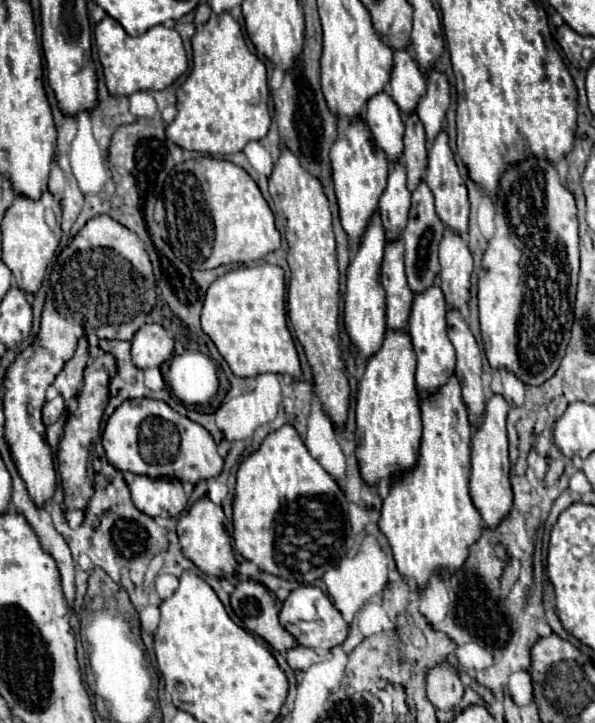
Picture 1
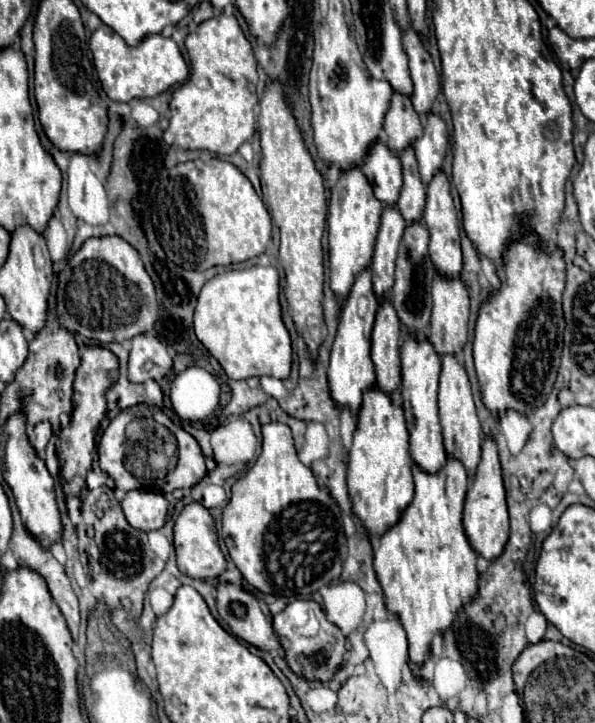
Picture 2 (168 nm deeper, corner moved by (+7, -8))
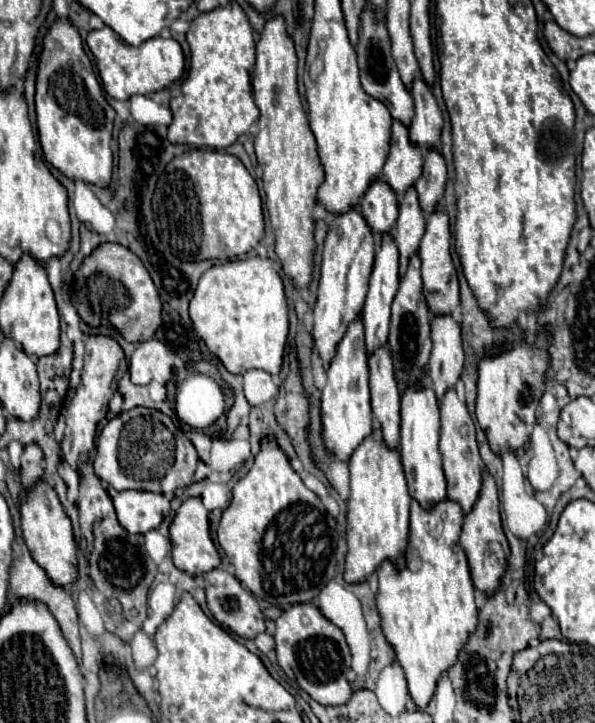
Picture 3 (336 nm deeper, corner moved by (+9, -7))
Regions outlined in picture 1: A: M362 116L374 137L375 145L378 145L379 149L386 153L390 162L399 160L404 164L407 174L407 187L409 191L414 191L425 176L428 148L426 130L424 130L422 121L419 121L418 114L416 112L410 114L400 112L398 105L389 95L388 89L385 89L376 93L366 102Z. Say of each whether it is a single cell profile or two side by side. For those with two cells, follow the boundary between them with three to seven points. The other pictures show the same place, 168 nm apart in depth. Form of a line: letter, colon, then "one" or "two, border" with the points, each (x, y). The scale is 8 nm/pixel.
A: two, border (403, 114), (404, 131), (402, 135), (402, 152), (398, 157), (399, 159)

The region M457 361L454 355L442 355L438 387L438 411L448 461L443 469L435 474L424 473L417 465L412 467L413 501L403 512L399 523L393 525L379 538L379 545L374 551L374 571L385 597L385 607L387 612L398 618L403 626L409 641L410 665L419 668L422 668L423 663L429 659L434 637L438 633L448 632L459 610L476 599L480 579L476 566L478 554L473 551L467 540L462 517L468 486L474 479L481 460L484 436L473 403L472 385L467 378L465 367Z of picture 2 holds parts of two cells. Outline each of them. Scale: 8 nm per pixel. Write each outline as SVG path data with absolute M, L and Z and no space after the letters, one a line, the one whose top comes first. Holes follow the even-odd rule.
M442 355L441 373L438 387L438 411L442 428L443 445L448 459L457 459L465 469L469 480L475 477L479 460L481 460L482 434L480 420L473 403L472 388L465 367L457 362L454 355Z
M448 459L439 473L430 474L414 465L412 476L413 501L403 512L399 523L379 538L379 545L374 551L374 571L385 597L387 612L398 618L407 634L410 665L422 668L429 659L434 637L448 632L459 610L476 599L480 575L476 566L478 554L467 540L462 524L464 503L471 482L465 466L457 459Z

